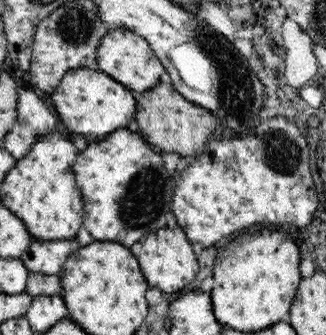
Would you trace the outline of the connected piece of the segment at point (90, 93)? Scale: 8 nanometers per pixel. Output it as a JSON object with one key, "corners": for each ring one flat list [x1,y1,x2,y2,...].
{"corners":[[76,67,63,76,53,91,52,99,58,117,73,135,99,140,115,129,127,128,131,119,135,119,137,101,131,93,131,89,99,69]]}

